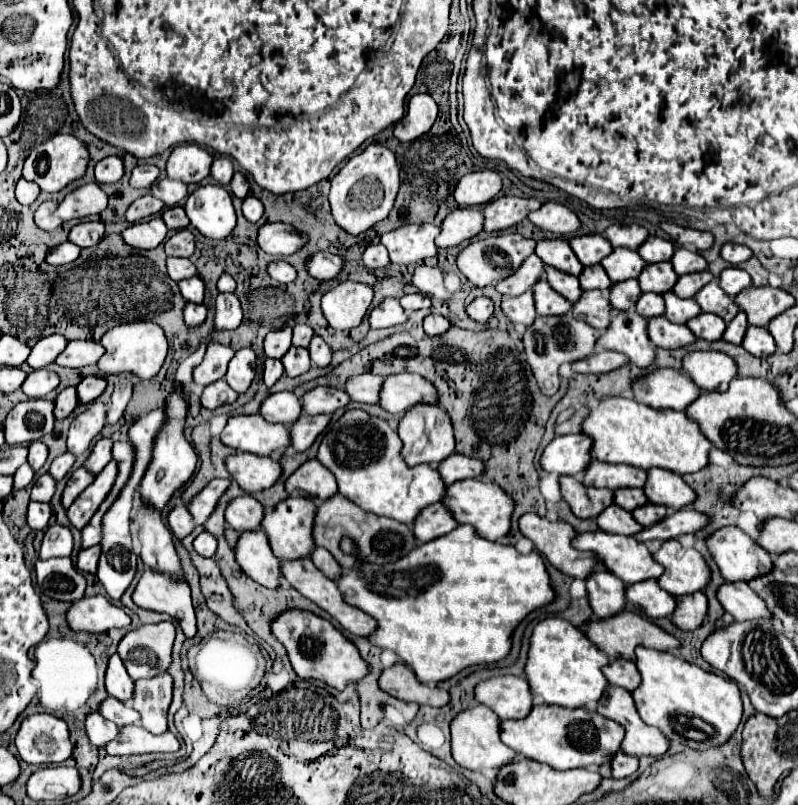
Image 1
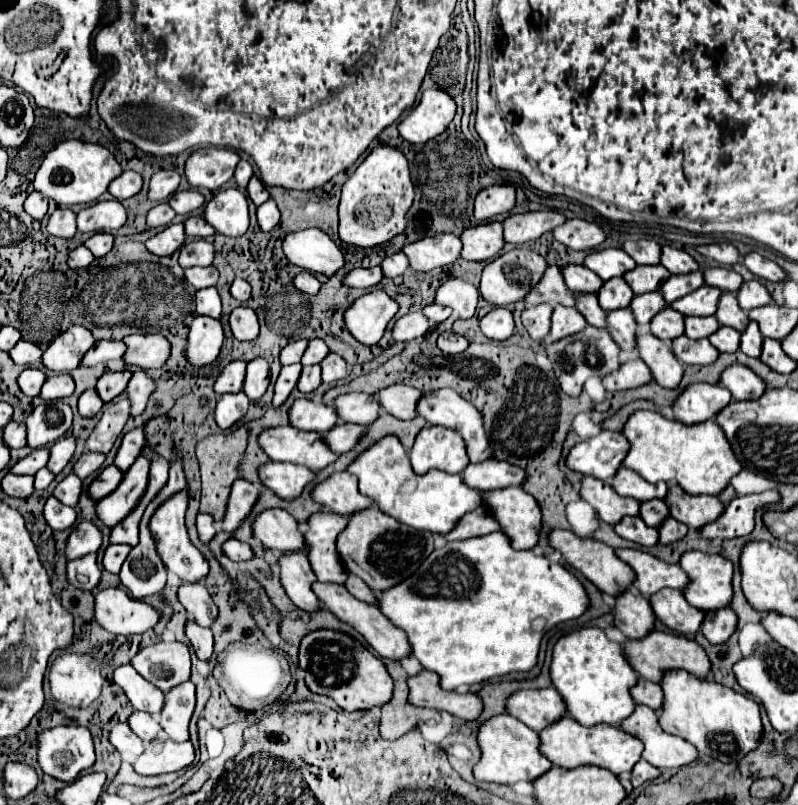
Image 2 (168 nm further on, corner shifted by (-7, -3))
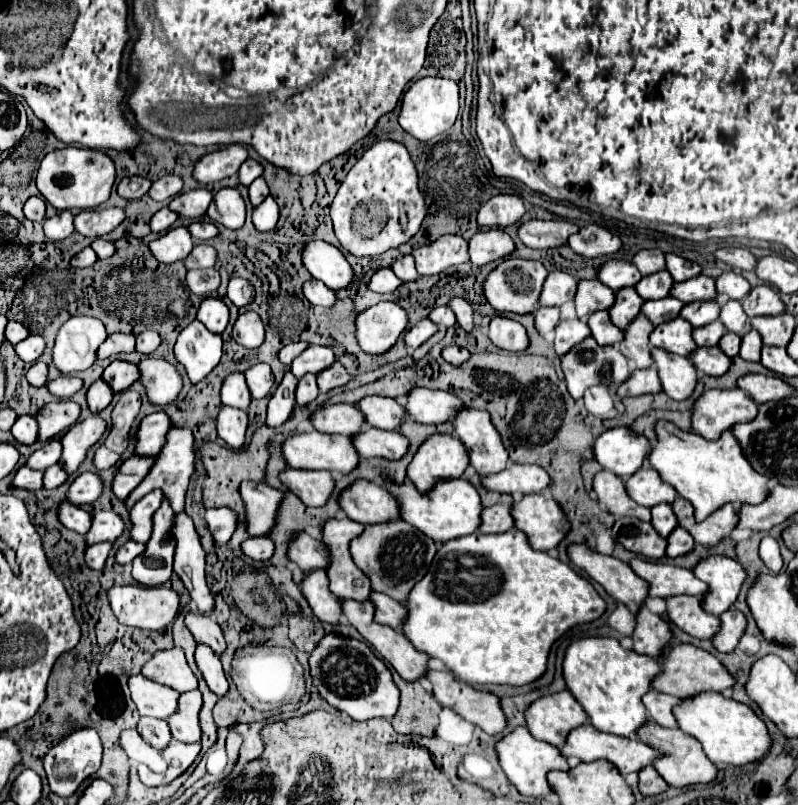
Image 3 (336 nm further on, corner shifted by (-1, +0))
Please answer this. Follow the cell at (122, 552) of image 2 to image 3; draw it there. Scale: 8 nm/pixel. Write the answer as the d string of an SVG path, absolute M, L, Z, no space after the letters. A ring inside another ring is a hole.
M130 540L128 544L124 544L124 546L116 552L116 560L118 560L118 564L130 564L130 562L132 562L136 556L140 556L144 550L146 550L146 544L140 544L140 542Z

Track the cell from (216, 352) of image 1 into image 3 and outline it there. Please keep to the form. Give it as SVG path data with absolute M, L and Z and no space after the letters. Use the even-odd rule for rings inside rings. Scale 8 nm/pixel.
M240 372L230 374L230 378L226 378L226 382L222 384L222 404L240 408L240 410L248 410L250 400L252 400L252 396L246 386L244 374L240 374Z

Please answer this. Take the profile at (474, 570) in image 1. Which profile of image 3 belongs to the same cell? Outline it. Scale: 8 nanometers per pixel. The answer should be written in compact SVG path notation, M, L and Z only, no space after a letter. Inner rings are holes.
M510 530L504 534L470 534L466 538L456 538L454 542L446 542L446 546L442 546L436 556L434 562L428 570L428 574L424 576L422 582L418 582L410 596L408 596L408 618L404 622L404 636L422 652L440 658L442 662L446 662L446 666L458 676L458 680L466 682L466 684L508 684L508 686L524 686L530 682L536 682L544 672L546 672L546 664L548 664L548 654L552 644L570 628L578 626L578 624L586 624L586 622L594 622L598 620L604 612L606 612L606 602L598 596L598 592L594 590L594 586L582 578L578 572L574 572L568 564L564 564L562 560L534 550L528 544L528 536L522 530Z

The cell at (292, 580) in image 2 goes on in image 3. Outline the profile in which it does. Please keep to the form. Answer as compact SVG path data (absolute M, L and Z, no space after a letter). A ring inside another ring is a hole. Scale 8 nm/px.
M320 570L318 574L306 574L300 588L318 620L322 620L326 624L334 624L334 626L340 624L342 606L340 606L338 598L330 592L328 574L324 570Z

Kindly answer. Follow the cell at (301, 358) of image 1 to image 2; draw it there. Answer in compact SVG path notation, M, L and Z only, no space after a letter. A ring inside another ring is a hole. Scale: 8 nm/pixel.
M304 365L302 375L298 379L298 389L302 393L314 391L320 385L320 365Z

